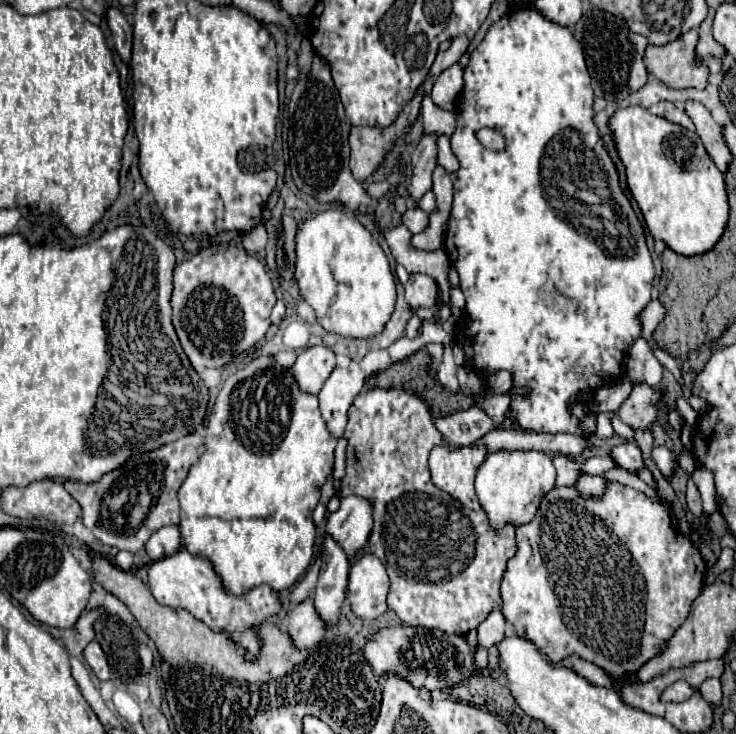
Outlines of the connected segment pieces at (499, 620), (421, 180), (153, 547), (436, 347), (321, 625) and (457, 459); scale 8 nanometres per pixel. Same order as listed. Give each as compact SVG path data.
M499 610L491 612L477 628L477 646L483 646L489 650L505 636L505 628L507 628L505 616Z
M423 134L415 152L413 152L413 178L409 192L413 198L421 198L427 190L431 190L431 174L437 166L437 138L439 134Z
M177 526L159 528L145 544L147 556L151 560L161 560L163 556L171 556L181 548L181 532Z
M427 344L425 348L427 348L429 354L433 356L433 362L431 362L431 376L435 376L437 366L441 364L441 358L443 358L443 346L441 346L441 344Z
M307 598L291 606L287 632L293 638L293 644L297 648L309 648L319 644L325 638L327 630L329 630L327 622L315 612L313 598Z
M483 444L435 446L429 456L431 480L437 488L449 492L463 506L479 510L481 506L475 494L473 480L485 456L487 456L487 448L483 448Z

